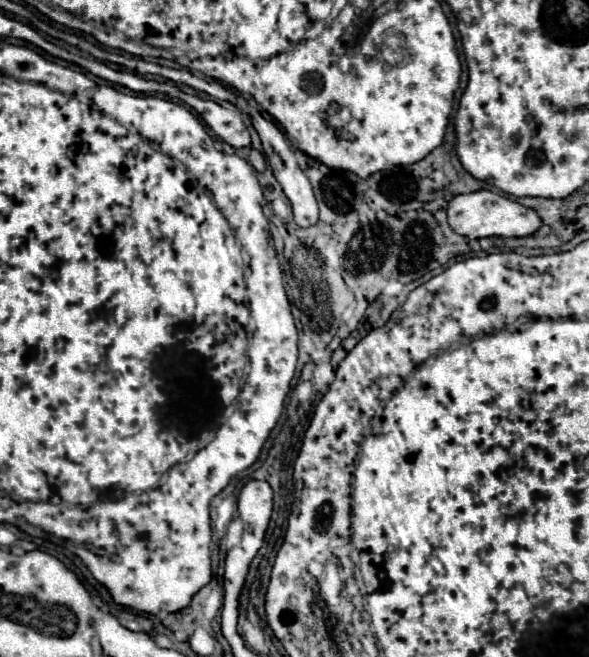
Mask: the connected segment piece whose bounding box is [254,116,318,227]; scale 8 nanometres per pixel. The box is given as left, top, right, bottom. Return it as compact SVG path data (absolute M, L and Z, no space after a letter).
M262 116L256 117L256 126L254 126L260 139L262 139L262 147L264 147L264 155L266 155L266 161L268 165L272 167L272 173L274 177L278 179L278 183L282 185L286 197L290 199L292 203L292 211L294 211L294 221L300 225L300 227L310 227L318 221L318 205L316 205L316 197L312 193L312 185L306 177L306 173L298 167L298 161L292 151L292 146L289 143L284 133L276 127L276 124L272 121L264 119Z

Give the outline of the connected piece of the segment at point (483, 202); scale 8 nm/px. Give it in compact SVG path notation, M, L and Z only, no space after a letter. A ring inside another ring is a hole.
M486 189L452 197L446 213L448 213L448 221L450 221L450 227L454 229L454 233L468 237L468 239L526 237L526 235L532 235L542 225L542 221L534 209L522 207L520 203L508 199L508 196L500 192Z

